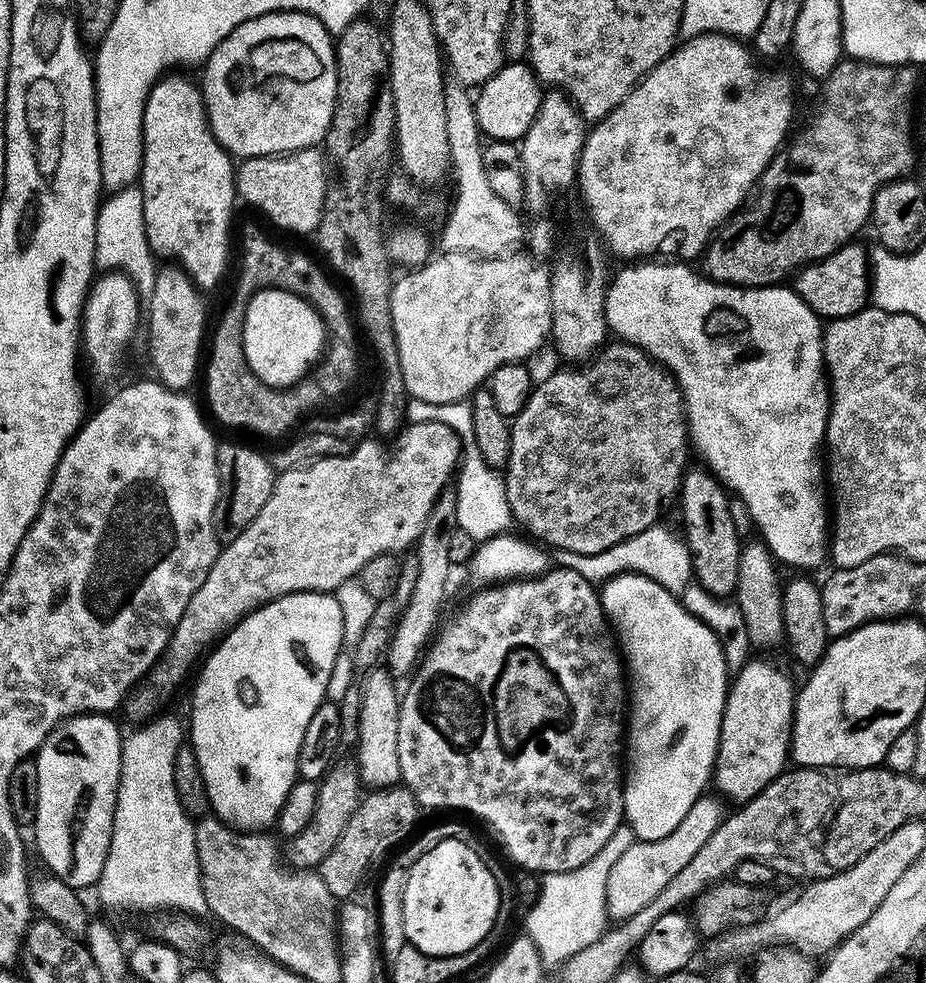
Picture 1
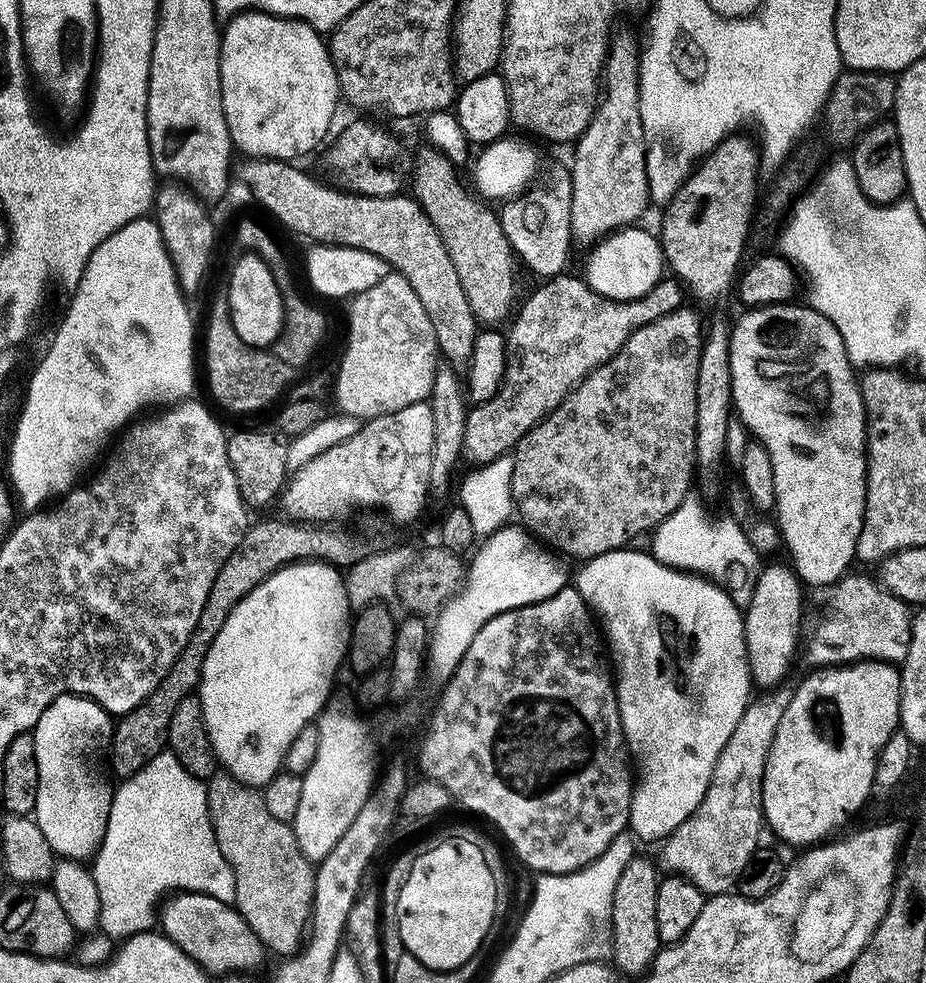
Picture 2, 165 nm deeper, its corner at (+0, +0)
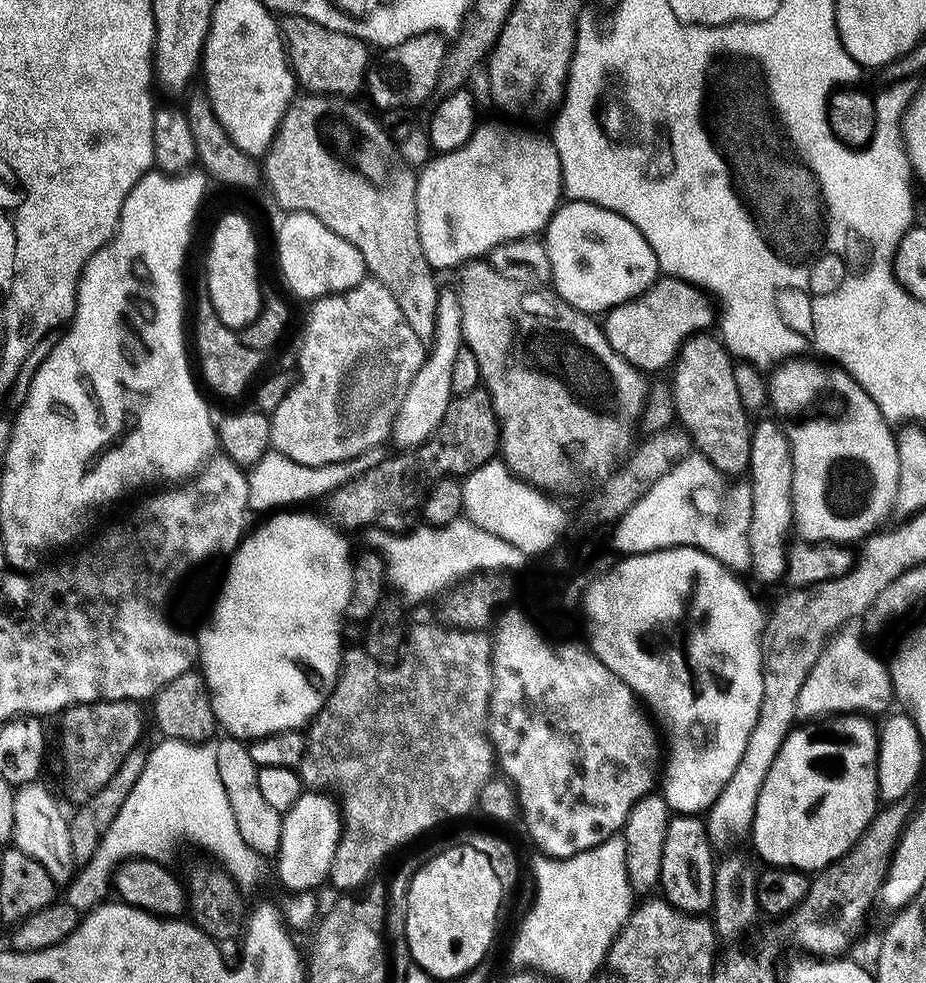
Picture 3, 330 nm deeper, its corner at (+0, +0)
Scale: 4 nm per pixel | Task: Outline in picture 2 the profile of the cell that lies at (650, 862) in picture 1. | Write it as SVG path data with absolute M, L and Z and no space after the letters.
M776 686L757 695L748 709L738 718L730 742L722 746L718 762L708 781L708 789L702 802L678 826L671 836L663 841L659 863L668 874L685 876L705 897L722 896L731 893L738 882L738 874L746 862L756 855L760 840L760 828L765 827L762 806L762 782L770 746L774 734L778 734L778 722L792 697L784 686Z

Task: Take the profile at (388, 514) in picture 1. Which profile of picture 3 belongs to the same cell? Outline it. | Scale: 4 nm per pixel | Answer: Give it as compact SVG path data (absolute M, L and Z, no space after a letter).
M448 290L441 291L438 298L438 314L436 315L436 334L430 341L432 353L423 357L420 368L414 374L412 385L406 390L404 399L401 400L399 408L396 409L396 419L392 421L391 439L396 439L396 444L400 448L404 448L407 444L420 444L431 441L432 433L436 427L440 425L442 414L446 410L446 406L454 399L452 387L450 386L450 374L454 374L454 358L458 358L460 349L464 344L464 335L460 333L460 323L462 322L462 306L460 305L459 291Z

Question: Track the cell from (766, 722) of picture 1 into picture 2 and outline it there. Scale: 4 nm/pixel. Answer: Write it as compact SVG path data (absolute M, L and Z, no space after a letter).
M765 563L761 567L754 598L750 598L742 612L748 669L753 685L760 690L771 689L783 681L780 679L791 670L796 647L800 644L800 611L804 608L805 589L795 571L784 564Z

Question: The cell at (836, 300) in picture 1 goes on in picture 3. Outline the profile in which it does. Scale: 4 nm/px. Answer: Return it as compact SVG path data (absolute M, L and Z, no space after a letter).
M661 275L642 295L608 309L602 320L604 336L619 356L642 373L660 372L664 367L665 371L675 361L680 345L689 336L707 333L711 324L713 327L718 312L712 309L712 304L713 297L704 289L677 276Z

